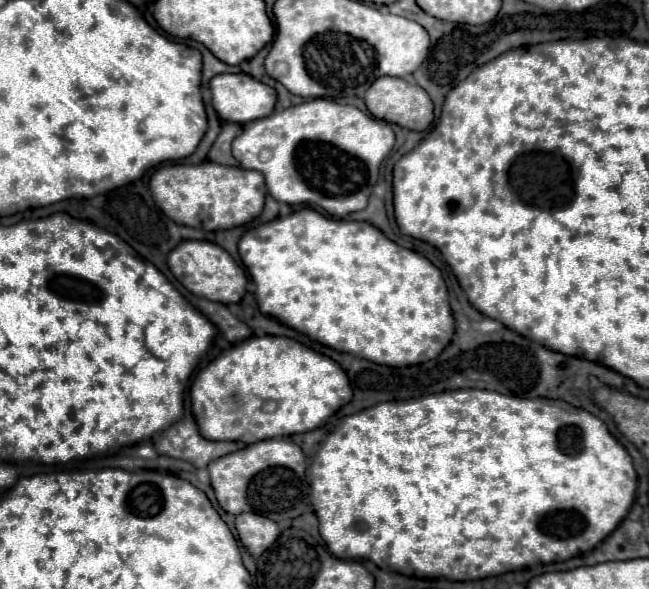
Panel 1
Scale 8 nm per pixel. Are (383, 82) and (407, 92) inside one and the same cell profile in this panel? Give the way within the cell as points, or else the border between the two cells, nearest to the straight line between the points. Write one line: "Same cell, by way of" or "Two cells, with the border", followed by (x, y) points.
Same cell, by way of (394, 91)

